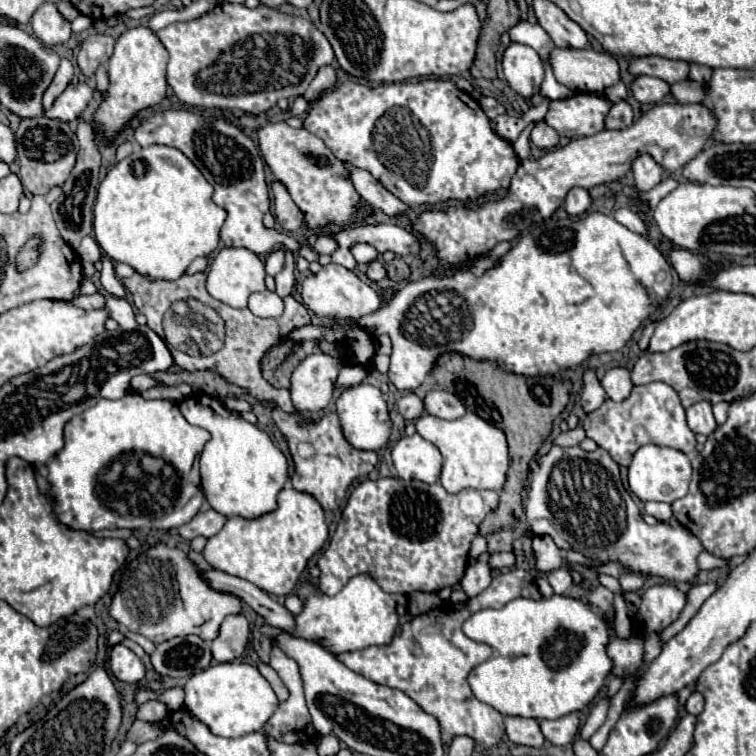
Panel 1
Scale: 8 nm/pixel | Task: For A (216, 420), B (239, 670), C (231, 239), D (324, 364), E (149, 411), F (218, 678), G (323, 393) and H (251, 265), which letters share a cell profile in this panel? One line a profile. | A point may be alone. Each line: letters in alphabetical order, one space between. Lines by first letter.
A
B F
C
D G
E
H

